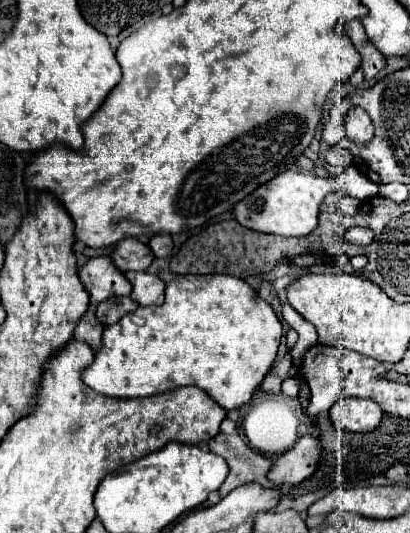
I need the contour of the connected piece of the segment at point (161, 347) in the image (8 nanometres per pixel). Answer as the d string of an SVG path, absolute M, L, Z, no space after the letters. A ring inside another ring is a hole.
M213 274L213 276L177 276L175 280L171 280L165 288L165 302L161 306L139 306L133 313L127 314L113 326L105 326L103 338L101 338L101 346L95 350L95 360L81 372L81 380L93 388L99 394L105 396L115 396L115 398L143 398L143 396L155 396L155 394L163 394L181 386L197 386L201 390L205 390L221 408L231 410L231 408L239 408L243 404L247 404L255 392L255 388L261 384L261 380L265 378L265 374L269 372L271 364L275 362L277 350L279 350L279 342L281 342L281 322L275 316L273 308L259 298L259 294L241 278L229 276L229 274Z

